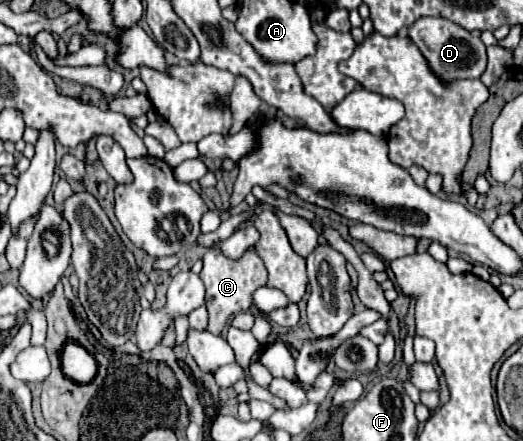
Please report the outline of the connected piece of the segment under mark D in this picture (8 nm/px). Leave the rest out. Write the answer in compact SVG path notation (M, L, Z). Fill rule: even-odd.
M421 17L409 27L409 37L429 61L433 73L437 73L445 81L477 79L485 71L487 53L485 53L483 41L467 29L455 27L455 23L451 23L449 19L423 19Z

